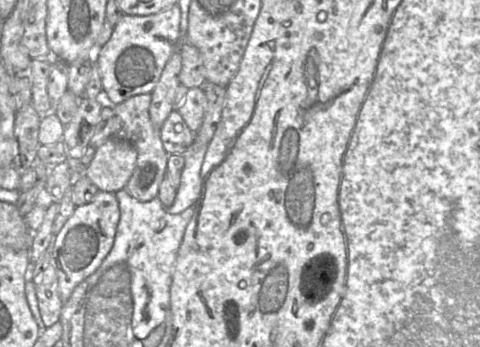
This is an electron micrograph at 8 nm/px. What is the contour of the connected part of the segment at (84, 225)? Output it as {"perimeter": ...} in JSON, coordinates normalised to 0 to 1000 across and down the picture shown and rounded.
{"perimeter":[[[206,550],[190,582],[160,594],[96,723],[104,723],[121,798],[121,841],[133,873],[156,827],[196,787],[225,735],[238,703],[250,634],[248,585],[240,556]]]}

